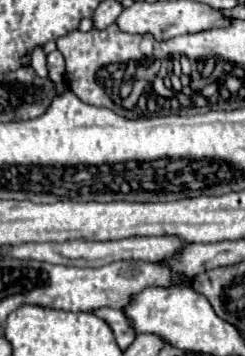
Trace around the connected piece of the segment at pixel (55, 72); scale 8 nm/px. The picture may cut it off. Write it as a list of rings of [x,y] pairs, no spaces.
[[[57,49],[47,55],[47,69],[49,69],[49,79],[51,81],[55,81],[55,83],[61,83],[63,81],[65,61],[63,61],[63,55]]]

